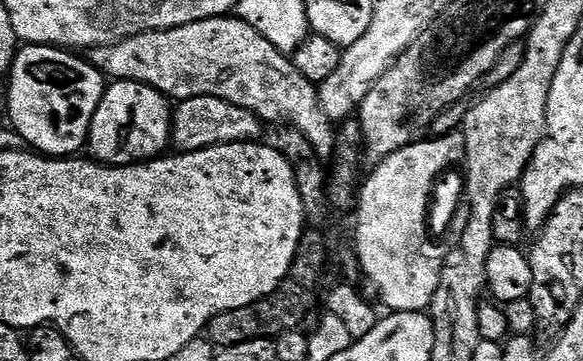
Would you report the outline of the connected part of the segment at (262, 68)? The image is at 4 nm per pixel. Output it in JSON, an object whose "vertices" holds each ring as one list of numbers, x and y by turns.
{"vertices":[[222,16,199,20,195,24,183,24,170,30,143,30,129,35,128,38,119,38,110,46,94,46,88,51,87,58,106,79,147,84,178,103,189,97,211,96,229,104,237,104,257,115,262,123,277,122,273,124,284,124,303,132,303,136,311,140,311,148,315,148,322,160,333,157,337,139,335,122,323,112,318,87,311,80,307,80,307,76,299,73,299,68,295,68,290,55,279,52,279,48,275,48,275,44,271,44,267,36,251,28,251,24,241,18]]}

